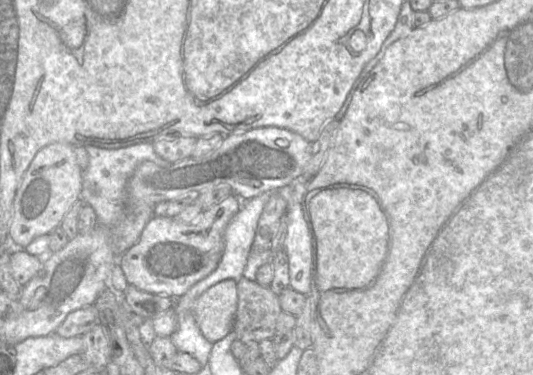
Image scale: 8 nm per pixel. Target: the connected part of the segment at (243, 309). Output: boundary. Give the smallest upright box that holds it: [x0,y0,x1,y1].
[232,277,282,345]

